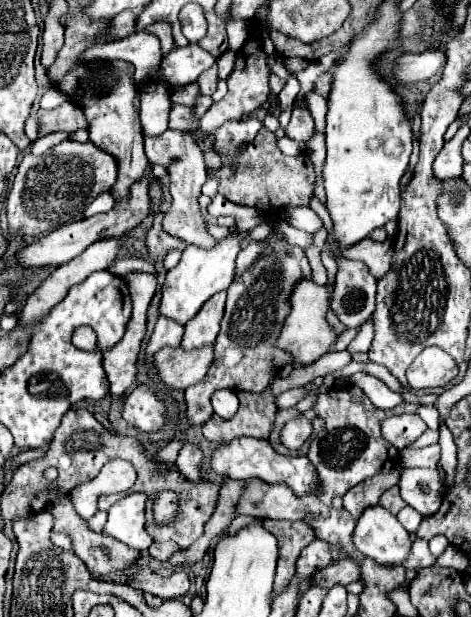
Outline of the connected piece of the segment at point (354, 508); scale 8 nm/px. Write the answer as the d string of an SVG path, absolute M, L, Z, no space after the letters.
M402 465L394 467L388 475L374 475L372 479L366 479L364 483L360 483L360 487L352 487L352 491L348 491L344 495L344 509L348 509L348 513L354 519L358 519L366 507L378 503L380 495L386 489L390 489L398 483L400 471L404 471Z

